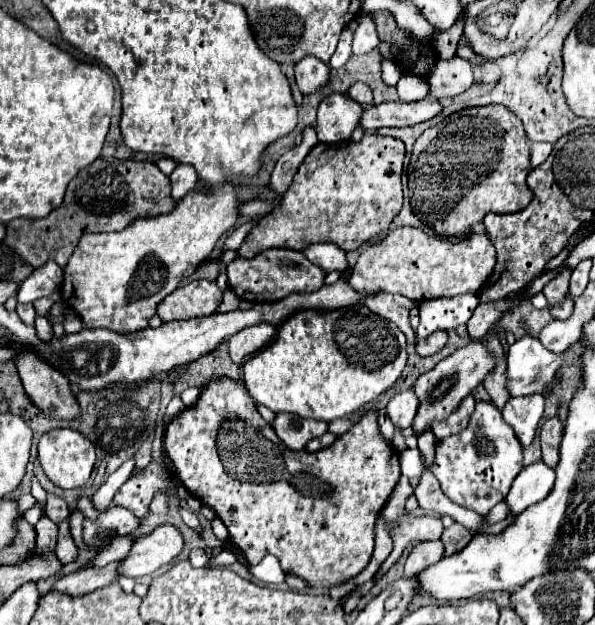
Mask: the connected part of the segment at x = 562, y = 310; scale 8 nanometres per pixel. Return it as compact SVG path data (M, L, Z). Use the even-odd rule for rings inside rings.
M567 297L561 305L555 305L555 307L551 307L551 315L555 317L555 319L567 319L569 315L571 315L571 311L573 311L573 301Z

